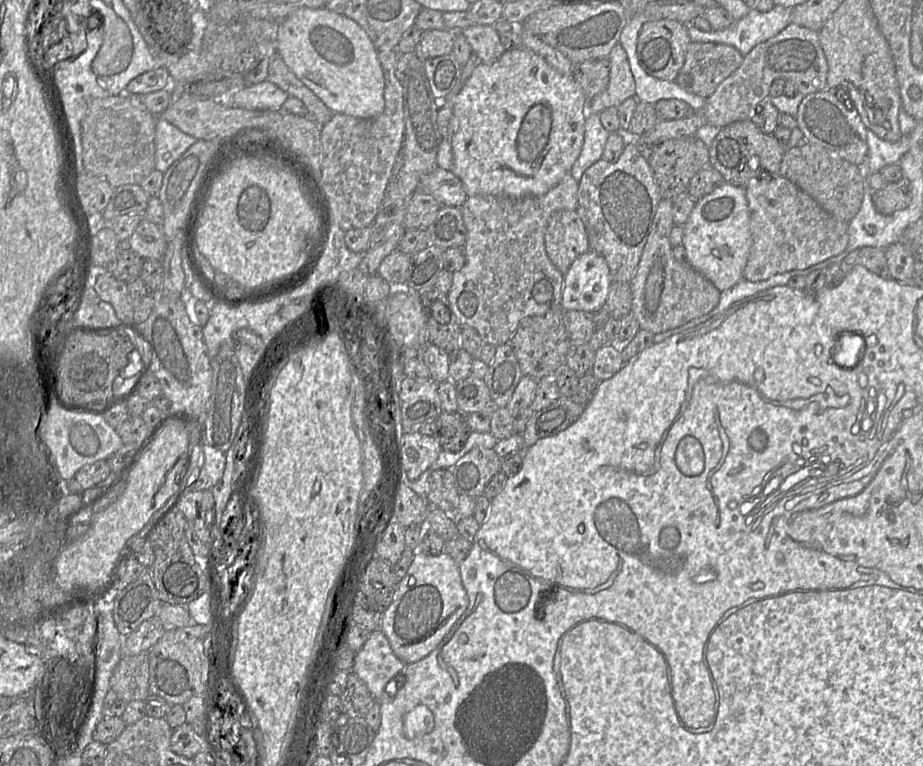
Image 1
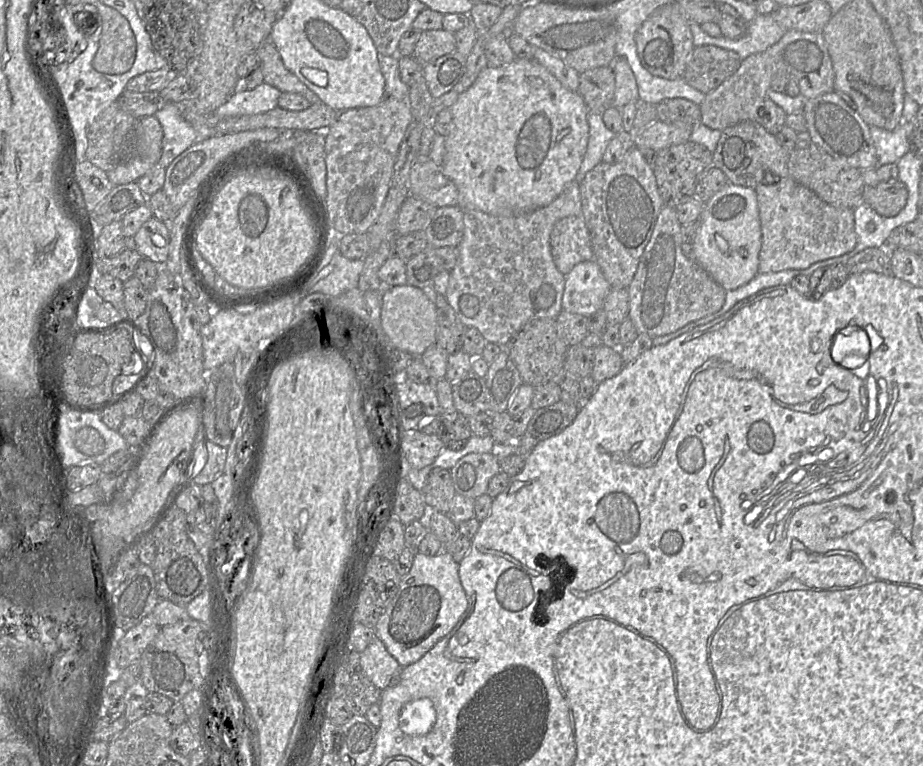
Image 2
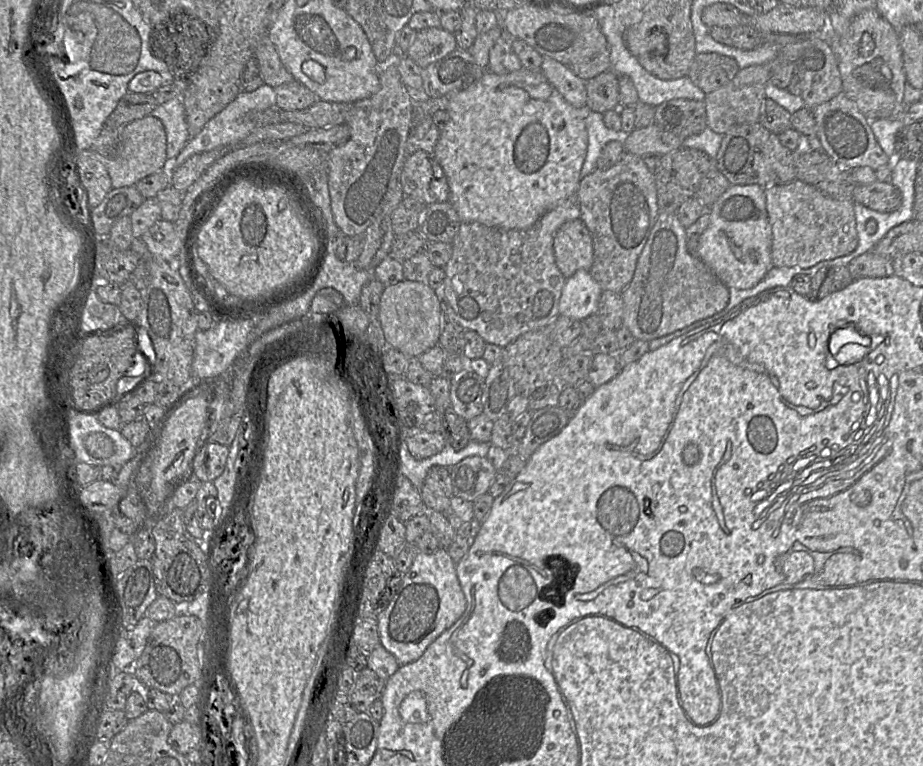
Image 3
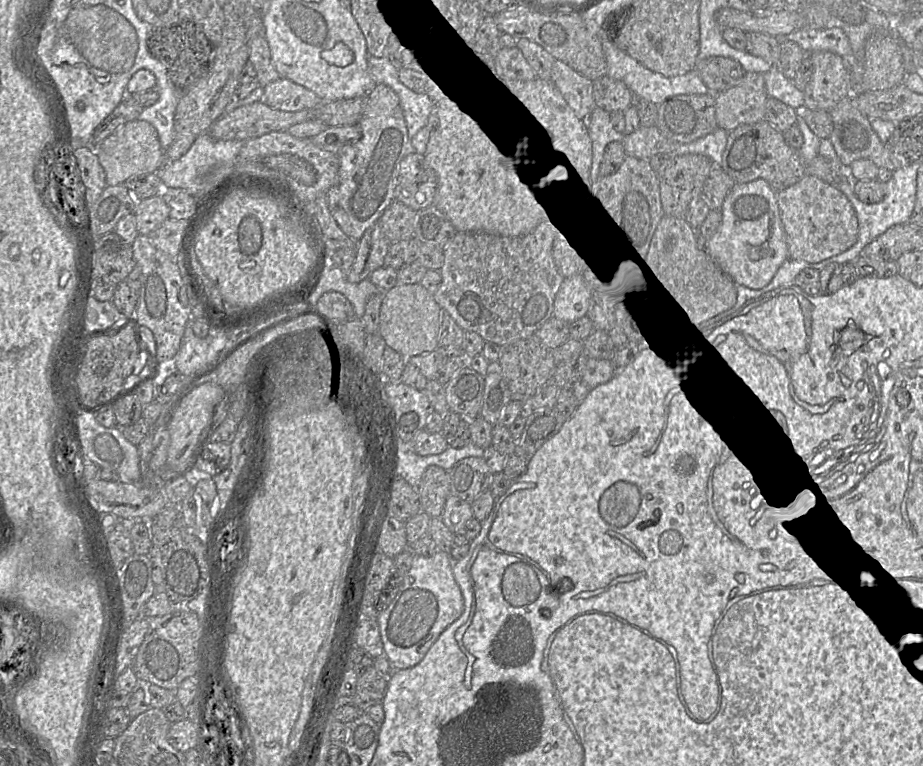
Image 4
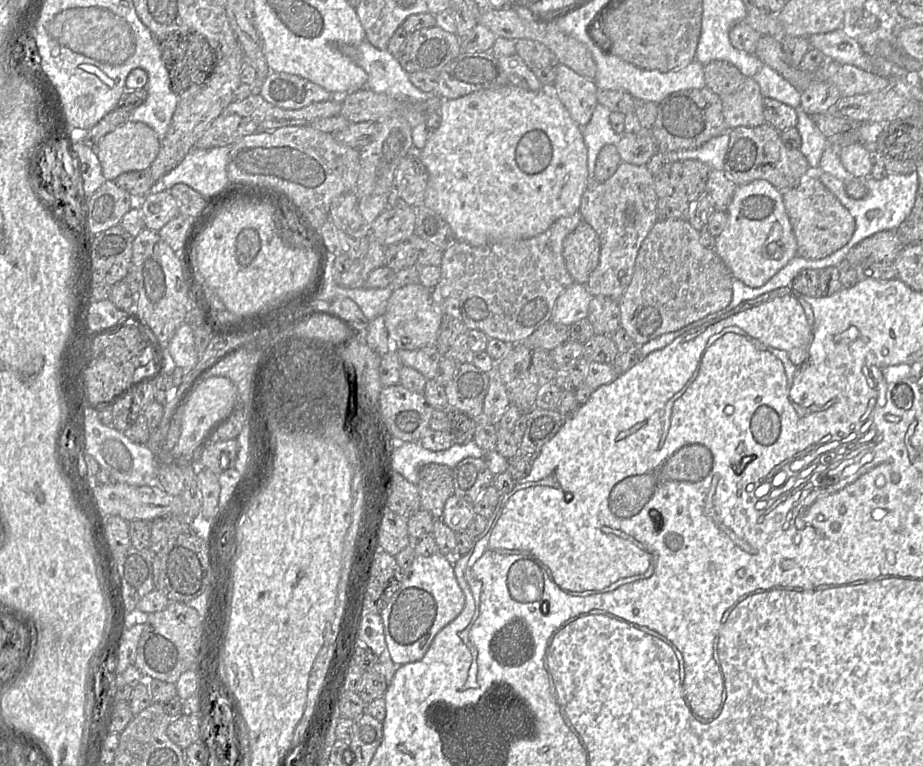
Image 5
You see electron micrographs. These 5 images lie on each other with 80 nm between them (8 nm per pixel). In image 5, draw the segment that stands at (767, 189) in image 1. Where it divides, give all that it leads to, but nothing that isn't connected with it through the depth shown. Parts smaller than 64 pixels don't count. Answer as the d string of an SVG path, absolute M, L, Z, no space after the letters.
M807 176L801 183L788 191L781 191L785 210L790 220L797 243L797 257L819 260L830 256L844 247L855 232L855 219L837 197L816 176Z

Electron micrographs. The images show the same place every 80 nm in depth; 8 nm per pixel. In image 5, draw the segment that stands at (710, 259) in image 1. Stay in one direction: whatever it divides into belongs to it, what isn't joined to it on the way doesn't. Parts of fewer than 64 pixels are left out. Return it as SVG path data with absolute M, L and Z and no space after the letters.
M765 180L738 186L728 207L728 223L716 237L715 251L733 278L759 288L797 256L797 243L782 192Z

